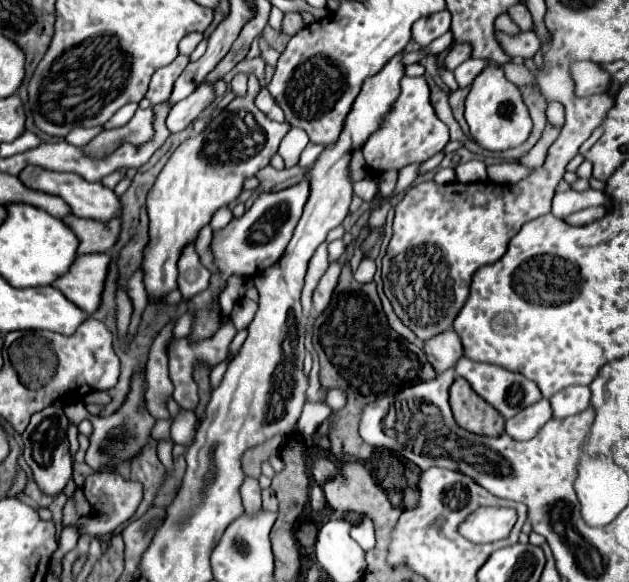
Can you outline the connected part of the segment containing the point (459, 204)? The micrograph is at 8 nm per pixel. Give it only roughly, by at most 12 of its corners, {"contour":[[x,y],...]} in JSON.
{"contour":[[537,76],[565,124],[519,184],[421,182],[395,204],[385,296],[419,340],[453,330],[473,272],[551,212],[613,106]]}

